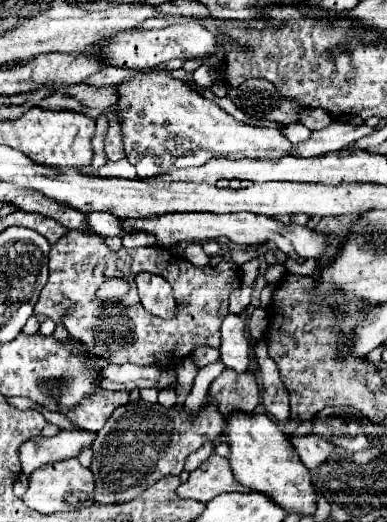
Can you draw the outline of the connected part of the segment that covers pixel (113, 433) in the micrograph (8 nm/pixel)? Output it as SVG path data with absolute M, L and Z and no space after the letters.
M208 396L198 412L188 412L186 406L160 406L160 404L142 404L142 400L128 402L118 406L104 428L96 434L92 444L92 472L96 480L94 500L98 504L122 504L136 498L144 488L152 486L156 480L168 474L180 474L184 470L184 460L190 452L198 450L206 442L216 442L224 434L224 414L218 410L218 404Z

